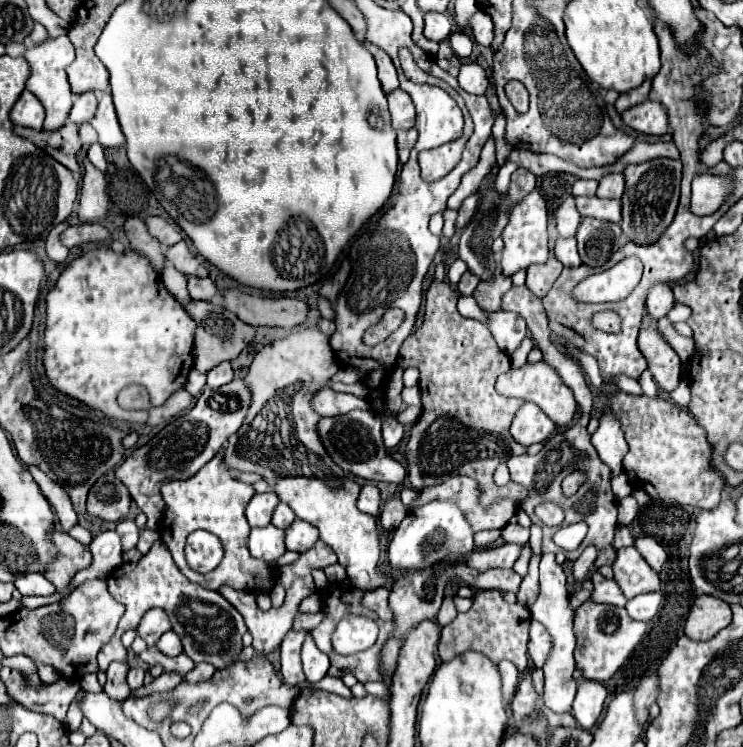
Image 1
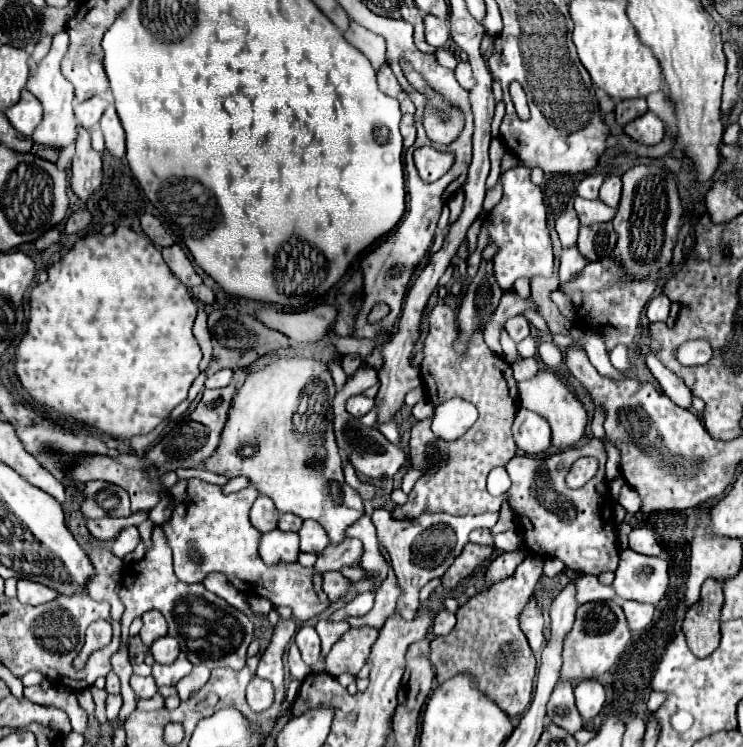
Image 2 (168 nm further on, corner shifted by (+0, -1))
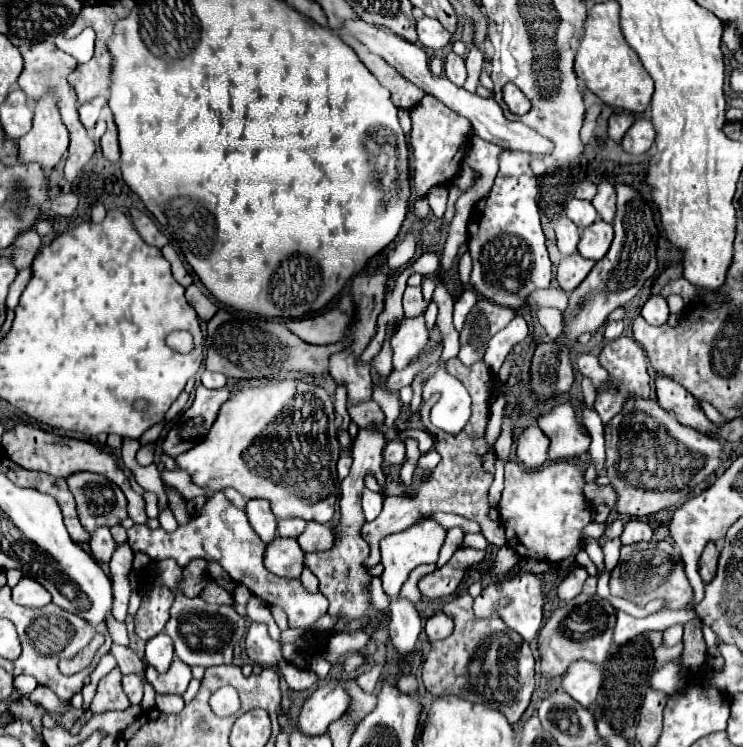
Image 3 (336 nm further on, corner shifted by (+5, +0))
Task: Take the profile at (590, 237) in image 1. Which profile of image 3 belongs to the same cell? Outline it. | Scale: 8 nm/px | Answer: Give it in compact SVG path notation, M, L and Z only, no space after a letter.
M597 219L591 227L581 231L581 241L579 241L577 251L585 259L599 261L609 251L611 241L613 241L613 227L605 221Z

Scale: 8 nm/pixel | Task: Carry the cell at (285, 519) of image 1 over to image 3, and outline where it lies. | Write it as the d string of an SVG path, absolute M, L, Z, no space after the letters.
M279 519L277 521L277 533L281 537L299 537L305 531L305 521L303 519Z

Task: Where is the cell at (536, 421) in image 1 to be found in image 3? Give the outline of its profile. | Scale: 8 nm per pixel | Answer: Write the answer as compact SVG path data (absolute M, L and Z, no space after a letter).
M529 425L517 439L517 457L529 469L539 469L547 461L549 439L537 425Z

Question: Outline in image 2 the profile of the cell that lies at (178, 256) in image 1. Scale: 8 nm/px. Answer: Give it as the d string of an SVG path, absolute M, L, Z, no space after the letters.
M174 244L174 246L168 246L168 248L162 248L162 258L164 262L168 264L168 268L172 270L172 274L188 288L194 288L198 284L202 284L202 278L200 274L194 270L190 258L186 256L186 252Z

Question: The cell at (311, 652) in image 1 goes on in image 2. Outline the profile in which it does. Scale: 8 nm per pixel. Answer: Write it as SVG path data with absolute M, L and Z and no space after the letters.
M306 624L296 632L296 644L302 652L302 660L310 666L312 672L324 672L324 658L320 652L320 638L314 626Z

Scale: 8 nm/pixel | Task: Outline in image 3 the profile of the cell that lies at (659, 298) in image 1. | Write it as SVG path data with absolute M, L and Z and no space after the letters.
M651 297L651 299L643 305L641 315L643 315L643 319L645 319L649 325L665 325L665 323L667 323L667 317L669 317L667 301L665 301L663 297Z

